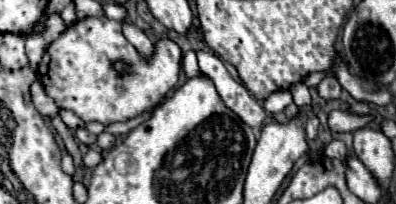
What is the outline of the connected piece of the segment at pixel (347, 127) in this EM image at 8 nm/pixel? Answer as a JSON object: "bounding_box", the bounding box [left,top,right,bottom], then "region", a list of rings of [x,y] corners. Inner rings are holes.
{"bounding_box":[328,109,372,133],"region":[[[334,109],[328,113],[328,127],[332,133],[344,133],[344,131],[356,131],[360,127],[364,127],[368,121],[372,121],[370,117],[360,117],[360,115],[350,115],[346,111]]]}

